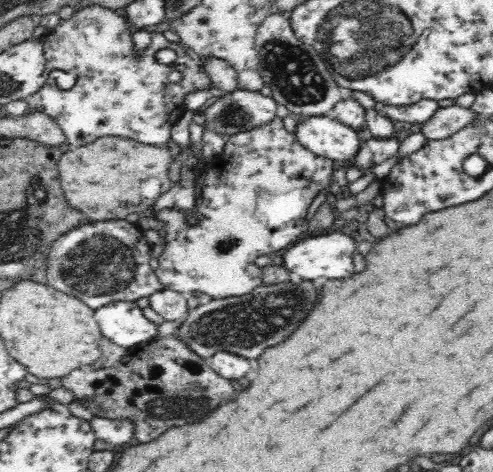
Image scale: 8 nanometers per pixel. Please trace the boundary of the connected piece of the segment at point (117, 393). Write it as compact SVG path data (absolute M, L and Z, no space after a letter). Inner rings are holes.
M166 336L154 338L150 342L135 345L111 367L90 366L72 370L60 378L62 386L71 390L74 401L82 404L96 417L128 419L134 423L134 438L142 442L156 440L164 430L172 426L184 426L188 422L198 422L210 410L220 404L236 398L236 390L228 379L222 378L210 365L209 361L192 352L186 342L179 337Z

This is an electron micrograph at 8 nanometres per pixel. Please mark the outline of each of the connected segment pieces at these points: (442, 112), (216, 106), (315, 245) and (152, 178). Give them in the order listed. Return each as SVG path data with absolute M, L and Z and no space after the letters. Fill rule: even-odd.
M448 106L440 108L430 120L416 126L428 140L442 140L452 136L457 130L462 130L470 122L474 122L476 113L472 108L462 106Z
M236 89L223 97L213 99L206 106L204 119L206 130L225 136L252 130L269 124L276 116L277 103L260 91Z
M342 231L324 233L306 233L297 243L284 252L284 267L290 272L295 272L302 279L310 279L315 282L323 282L327 279L344 279L355 274L352 256L356 254L358 240Z
M102 137L81 147L65 149L56 168L60 175L60 187L68 205L80 210L85 221L125 219L128 214L144 212L172 188L174 183L170 180L168 170L175 155L176 151L171 145L145 145L124 137Z

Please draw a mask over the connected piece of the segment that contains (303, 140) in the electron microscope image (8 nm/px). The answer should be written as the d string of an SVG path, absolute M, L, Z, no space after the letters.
M313 115L298 122L294 132L296 140L314 154L332 161L350 161L360 150L364 140L352 127L327 115Z

